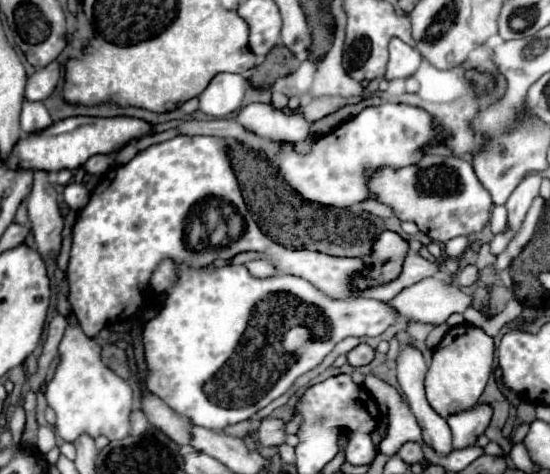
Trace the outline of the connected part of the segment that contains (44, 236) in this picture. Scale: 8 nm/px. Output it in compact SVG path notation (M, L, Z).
M34 171L34 187L28 195L28 215L36 237L36 249L42 257L56 261L62 247L64 219L58 209L56 191L48 181L46 171Z

